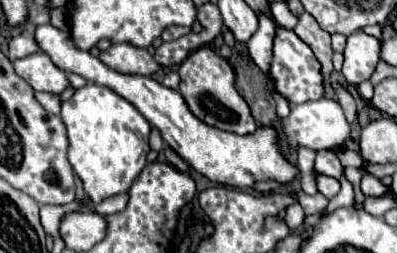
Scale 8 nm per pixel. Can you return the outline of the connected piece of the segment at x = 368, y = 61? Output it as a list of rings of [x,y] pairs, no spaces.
[[[363,30],[351,34],[347,38],[347,48],[343,52],[345,62],[343,62],[343,76],[349,84],[361,84],[371,78],[371,74],[377,68],[379,62],[379,50],[381,42]]]

